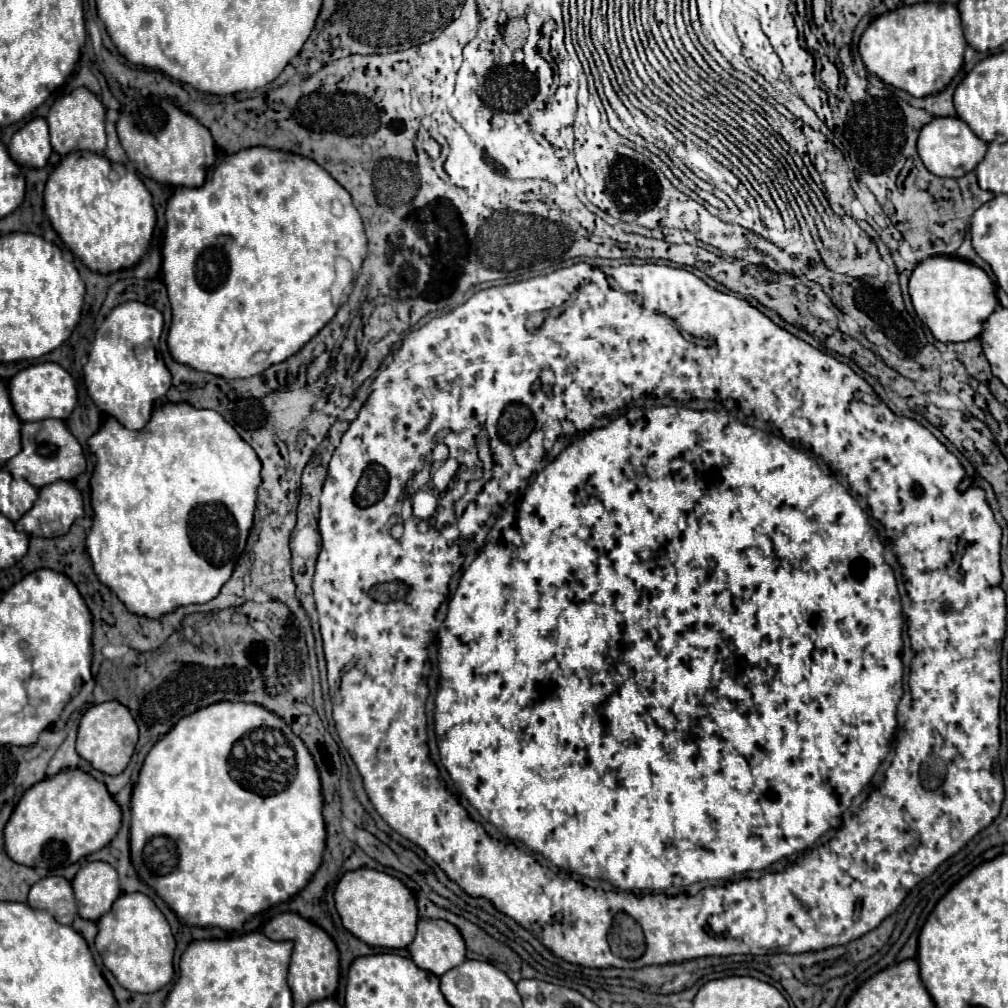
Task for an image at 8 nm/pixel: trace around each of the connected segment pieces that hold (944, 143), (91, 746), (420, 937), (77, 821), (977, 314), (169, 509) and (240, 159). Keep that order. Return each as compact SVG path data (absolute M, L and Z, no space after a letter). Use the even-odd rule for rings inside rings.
M936 117L922 127L918 137L918 153L928 171L940 177L962 177L972 171L986 155L986 143L960 117Z
M106 701L106 703L100 703L100 705L92 705L82 715L80 725L78 725L76 751L84 759L88 759L98 771L108 773L108 775L118 775L130 763L136 741L138 741L138 725L132 719L130 711L118 701Z
M420 919L410 953L420 969L444 975L466 961L466 941L460 929L444 919Z
M64 767L60 773L46 777L36 785L32 785L30 789L26 789L4 829L6 853L12 861L30 867L44 867L44 869L68 867L80 861L82 857L108 845L120 829L120 817L122 817L120 807L102 781L94 779L90 773L84 773L78 767Z
M928 257L910 275L910 297L916 315L938 341L970 341L982 333L982 323L996 309L996 289L984 269L958 257Z
M165 403L155 408L152 419L140 431L124 429L124 425L120 425L114 417L108 417L104 425L100 427L100 431L90 437L88 445L92 453L96 455L96 465L90 479L94 523L86 537L86 549L88 549L88 555L92 559L98 579L120 597L120 601L128 607L128 611L136 615L144 615L144 617L160 617L164 613L174 611L180 605L206 603L214 599L218 591L222 589L222 585L232 575L234 565L240 553L244 551L248 531L252 527L252 517L254 517L254 507L256 507L256 489L260 485L260 469L262 469L262 463L258 455L254 453L254 449L236 433L236 429L232 429L232 425L228 425L228 421L224 421L224 417L220 417L220 413L212 409L196 409L188 403Z
M250 147L242 149L234 155L224 155L207 174L206 185L201 187L176 187L174 195L166 205L166 227L164 247L162 247L162 277L168 287L168 297L172 305L172 325L168 331L168 349L172 357L198 371L206 371L212 375L220 375L224 379L238 379L258 375L270 365L276 365L296 351L300 351L336 313L338 305L334 305L330 295L330 285L334 283L334 261L337 258L347 260L354 267L362 265L366 255L366 235L360 221L360 213L352 205L350 193L338 185L332 175L320 169L312 159L300 157L296 153L288 153L282 149L268 147ZM228 233L232 239L228 243L218 243L218 235Z

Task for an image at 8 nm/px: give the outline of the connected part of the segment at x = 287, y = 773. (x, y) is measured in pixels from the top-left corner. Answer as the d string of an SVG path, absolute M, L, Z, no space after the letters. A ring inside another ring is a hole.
M220 701L220 705L208 705L182 717L146 755L132 791L132 863L140 879L150 885L184 923L222 927L228 931L240 929L252 915L294 897L320 867L326 841L322 805L320 775L314 759L286 721L262 705ZM258 727L280 729L296 751L294 761L288 763L280 759L272 763L272 771L268 771L256 769L266 767L258 763L256 757L238 759L238 753L232 751L234 745Z

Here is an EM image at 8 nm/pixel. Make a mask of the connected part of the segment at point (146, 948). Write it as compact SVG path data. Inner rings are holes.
M122 893L116 905L100 921L96 935L96 949L104 957L106 969L112 971L116 981L138 993L152 993L164 987L174 977L174 937L170 925L156 903L144 893Z

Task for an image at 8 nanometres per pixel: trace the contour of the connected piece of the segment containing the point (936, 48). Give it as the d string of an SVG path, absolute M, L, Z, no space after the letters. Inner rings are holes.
M934 1L916 5L900 3L892 13L876 17L862 33L858 45L860 57L870 73L912 97L926 97L944 89L960 71L964 49L966 41L956 5Z

